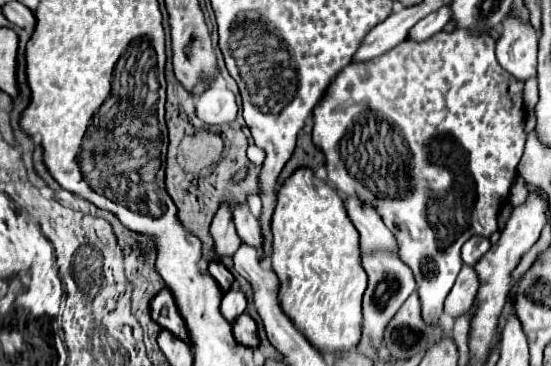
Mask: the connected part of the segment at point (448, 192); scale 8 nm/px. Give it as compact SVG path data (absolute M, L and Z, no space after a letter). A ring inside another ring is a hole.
M455 29L451 33L439 31L435 37L429 37L427 41L405 39L399 45L395 45L395 49L391 49L391 53L387 53L383 57L375 57L375 61L349 63L345 69L341 69L337 73L337 77L327 87L325 97L313 109L313 143L325 155L325 167L327 167L329 181L335 185L335 189L339 193L349 195L349 197L359 197L359 201L363 201L365 205L371 205L383 217L385 225L395 233L395 237L399 241L399 259L405 261L415 275L417 293L419 293L423 317L427 323L435 323L439 319L439 315L443 313L443 301L445 301L447 293L451 291L451 287L459 275L459 269L463 267L461 253L459 253L461 245L473 235L491 237L497 231L497 213L507 203L505 199L509 197L511 183L517 175L517 163L523 155L523 147L525 147L525 139L527 139L523 85L525 85L523 81L515 81L515 77L511 77L511 73L501 69L501 65L497 63L495 39L489 33L477 33L473 29ZM431 203L437 203L437 209L439 209L437 215L427 213ZM459 205L461 205L461 213L459 213L461 227L457 231L457 227L449 227L449 223L453 223L457 217L457 215L451 215L451 209L457 209Z

